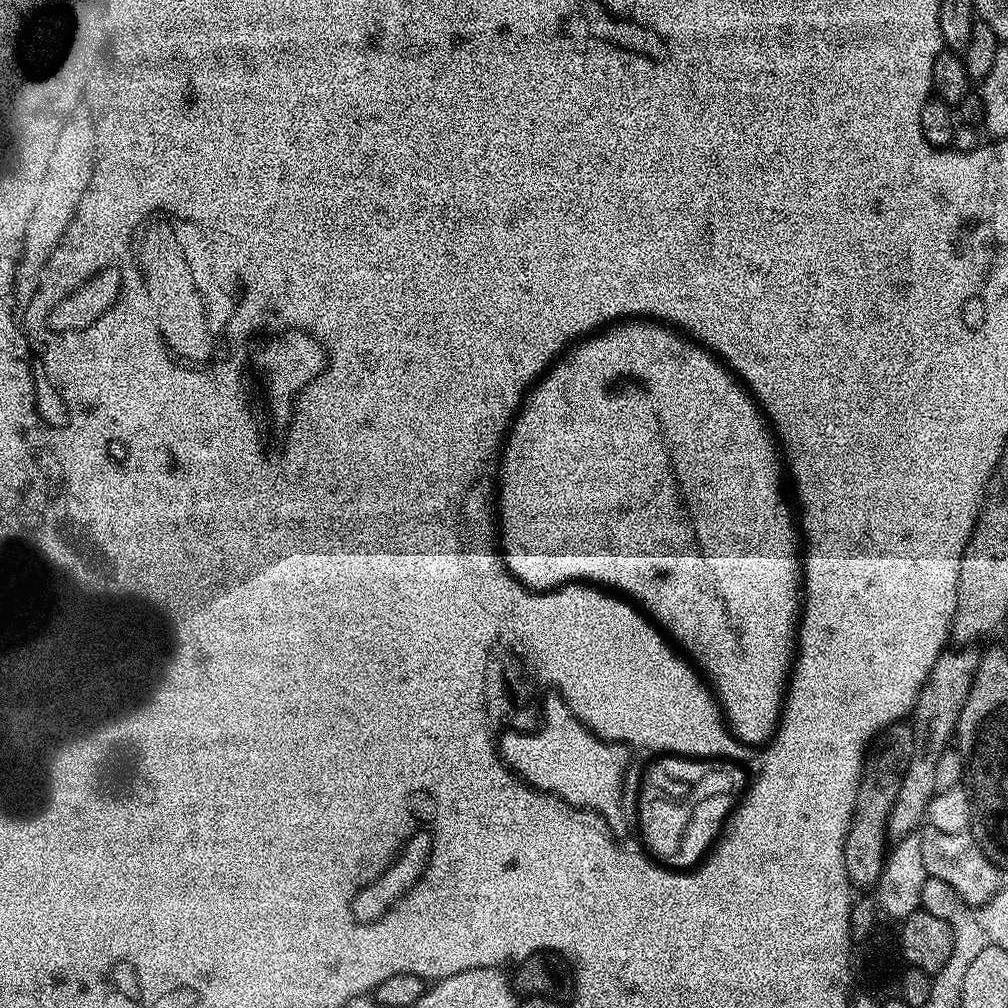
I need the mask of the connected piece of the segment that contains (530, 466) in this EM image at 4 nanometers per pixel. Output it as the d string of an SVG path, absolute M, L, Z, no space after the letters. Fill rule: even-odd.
M620 322L615 326L609 327L603 334L589 335L579 341L578 347L580 349L577 352L569 351L567 354L561 355L545 371L539 383L525 395L510 425L506 443L502 448L502 455L498 460L498 544L502 549L504 564L525 588L555 590L573 582L587 582L593 586L603 586L605 589L615 590L617 593L623 594L629 601L639 605L653 621L660 622L660 619L672 619L662 624L663 631L683 649L687 659L706 677L707 683L710 685L724 713L724 719L731 727L732 735L742 741L747 741L749 739L748 736L761 736L761 741L767 742L776 733L776 726L780 723L780 710L786 695L786 685L790 679L790 661L793 659L794 649L798 644L798 621L802 615L802 552L798 547L798 524L794 519L793 509L792 512L788 509L788 504L784 501L784 492L780 489L782 456L778 451L778 440L774 435L773 429L755 399L751 395L745 394L746 389L743 383L729 375L725 365L719 359L713 358L707 351L701 350L691 339L685 338L675 331L672 331L672 333L667 332L667 330L672 331L667 327L657 326L652 322Z

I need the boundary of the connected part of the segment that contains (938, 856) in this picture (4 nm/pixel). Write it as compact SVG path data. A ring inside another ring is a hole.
M924 826L918 835L922 838L922 862L928 875L946 882L946 886L953 888L965 904L985 904L994 893L1000 891L1001 869L994 862L990 862L990 858L986 858L982 846L971 831L946 834L946 830Z

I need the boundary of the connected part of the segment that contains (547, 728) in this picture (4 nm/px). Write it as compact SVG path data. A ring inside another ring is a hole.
M552 690L542 700L542 723L535 730L508 730L499 737L498 751L509 768L526 784L538 786L540 791L556 796L576 808L586 808L602 816L613 836L627 837L628 819L624 813L624 782L630 767L630 748L627 744L618 744L600 739L590 731L587 723L575 716L573 705L567 704L559 692Z

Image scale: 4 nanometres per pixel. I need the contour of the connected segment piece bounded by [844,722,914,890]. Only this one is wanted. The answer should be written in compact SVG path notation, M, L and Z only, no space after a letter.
M901 722L884 729L875 741L874 748L875 750L869 751L864 762L852 825L844 843L849 885L856 887L857 884L858 887L864 888L860 890L871 889L880 881L880 875L884 872L884 861L890 848L888 839L890 810L894 810L894 798L898 798L898 789L902 786L902 774L906 774L906 766L910 762L910 750L914 750L911 723Z

